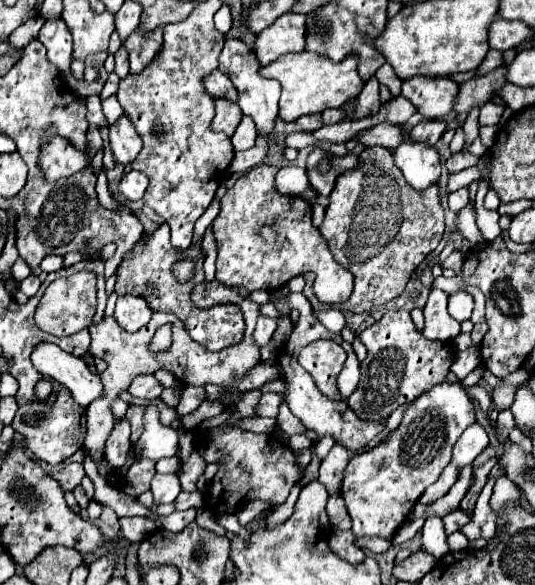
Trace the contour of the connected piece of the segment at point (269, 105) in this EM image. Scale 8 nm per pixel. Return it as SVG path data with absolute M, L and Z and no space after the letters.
M225 40L225 46L221 50L219 56L219 70L225 72L231 82L235 84L235 88L239 90L239 106L243 110L243 114L249 114L257 126L259 134L271 136L273 134L273 122L275 116L279 112L279 94L281 94L281 84L277 80L269 80L261 76L261 64L257 60L257 54L253 52L253 48L249 48L243 40Z

